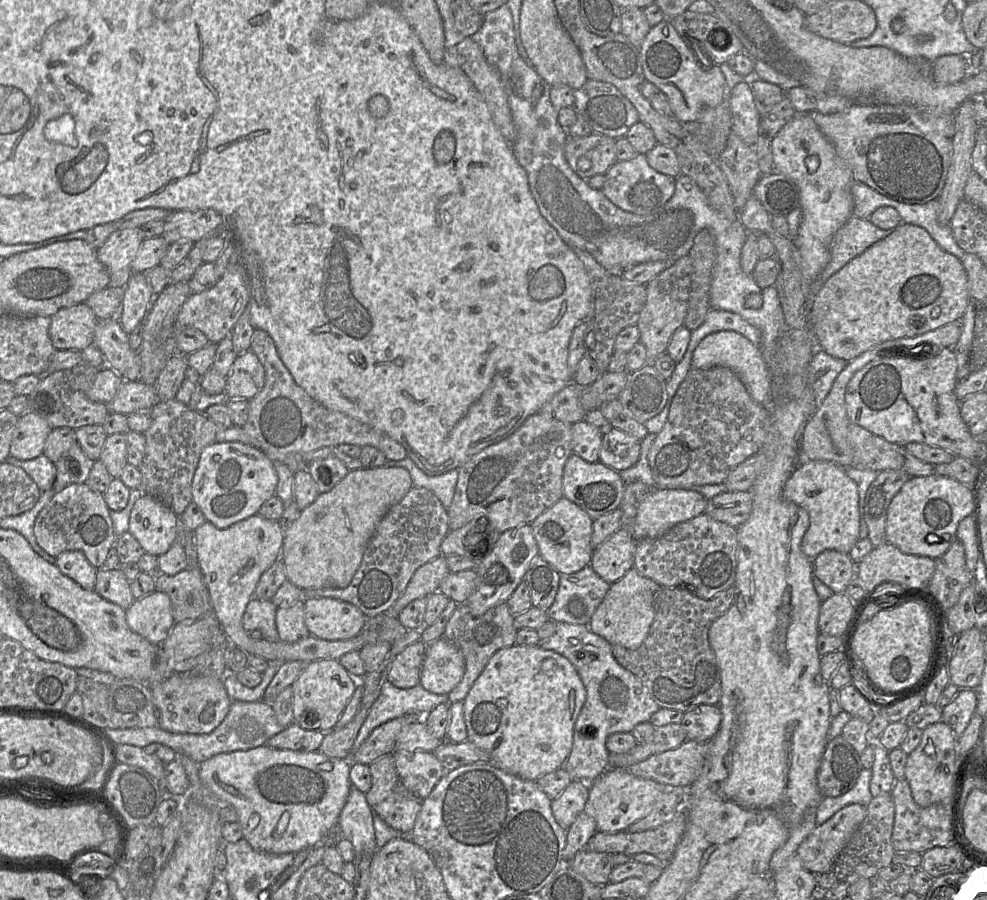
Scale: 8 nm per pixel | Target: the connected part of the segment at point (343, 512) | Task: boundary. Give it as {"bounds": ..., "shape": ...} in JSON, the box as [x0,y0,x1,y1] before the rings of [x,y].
{"bounds":[280,467,413,591],"shape":[[[378,467],[378,468],[360,468],[351,470],[348,474],[332,488],[329,492],[321,493],[316,500],[301,511],[299,518],[289,526],[284,527],[284,541],[280,559],[283,561],[286,569],[287,580],[303,591],[315,591],[323,588],[345,588],[347,587],[359,568],[366,547],[373,537],[380,521],[387,512],[396,504],[398,504],[413,487],[413,482],[409,472],[402,467]]]}

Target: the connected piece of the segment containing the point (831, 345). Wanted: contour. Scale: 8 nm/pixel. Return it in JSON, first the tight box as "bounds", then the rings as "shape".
{"bounds":[807,223,967,362],"shape":[[[900,223],[886,238],[867,248],[822,284],[814,297],[807,301],[808,327],[814,335],[814,340],[818,348],[823,349],[826,353],[835,358],[850,362],[862,353],[881,343],[899,338],[922,335],[950,322],[960,321],[966,310],[967,300],[967,276],[960,260],[940,248],[924,228],[912,224]]]}

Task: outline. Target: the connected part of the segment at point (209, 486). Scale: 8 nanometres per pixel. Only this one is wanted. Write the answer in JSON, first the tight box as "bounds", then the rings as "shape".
{"bounds":[192,442,278,529],"shape":[[[217,442],[206,446],[200,455],[192,481],[192,500],[202,510],[206,521],[219,529],[258,514],[260,507],[275,495],[278,476],[274,462],[259,448],[242,442]]]}

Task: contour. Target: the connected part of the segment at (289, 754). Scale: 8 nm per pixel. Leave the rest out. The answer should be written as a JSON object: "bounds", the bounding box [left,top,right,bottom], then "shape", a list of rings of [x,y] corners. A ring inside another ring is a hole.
{"bounds":[199,745,350,854],"shape":[[[262,745],[249,750],[217,754],[199,764],[199,777],[206,790],[219,803],[232,805],[239,817],[243,838],[257,851],[272,854],[298,853],[320,844],[330,829],[338,825],[341,811],[350,788],[349,759],[328,757],[320,751],[299,752]],[[323,763],[333,765],[331,771],[321,768]]]}

